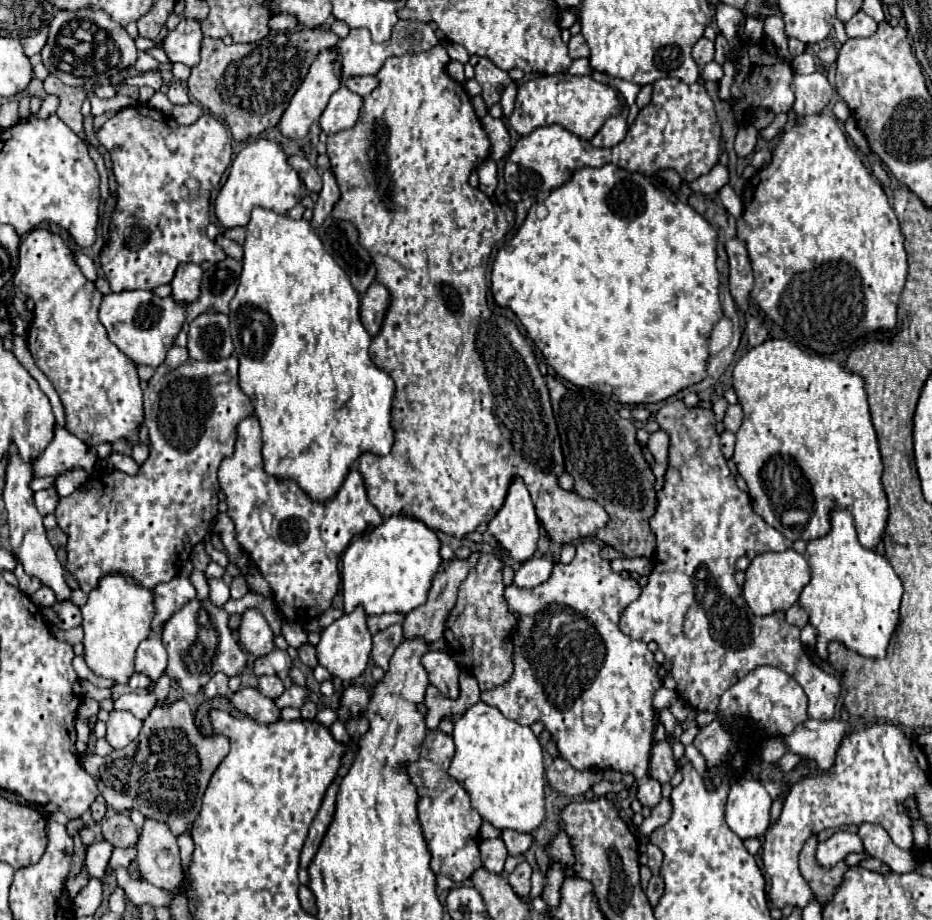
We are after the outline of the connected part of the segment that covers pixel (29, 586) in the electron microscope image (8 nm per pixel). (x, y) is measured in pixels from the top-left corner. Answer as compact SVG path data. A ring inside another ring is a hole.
M21 564L15 568L15 576L19 578L19 590L21 590L23 594L27 594L27 596L35 594L35 592L43 586L43 584L41 584L41 580L35 580L33 576L27 576Z

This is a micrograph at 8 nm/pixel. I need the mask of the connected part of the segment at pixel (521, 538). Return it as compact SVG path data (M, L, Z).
M515 476L509 484L507 490L507 498L501 506L501 510L495 514L495 518L489 522L489 532L497 538L497 542L509 552L511 558L515 558L517 562L525 562L533 556L533 552L537 550L537 540L539 540L539 532L541 532L541 524L539 518L535 514L535 506L531 502L531 496L527 492L525 482Z

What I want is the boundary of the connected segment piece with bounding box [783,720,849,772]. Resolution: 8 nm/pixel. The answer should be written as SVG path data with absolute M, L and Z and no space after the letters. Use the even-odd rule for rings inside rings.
M807 720L791 736L785 736L783 740L787 742L789 752L807 756L809 760L817 762L821 770L827 772L833 766L839 744L843 742L843 736L847 736L847 732L849 722L843 720Z

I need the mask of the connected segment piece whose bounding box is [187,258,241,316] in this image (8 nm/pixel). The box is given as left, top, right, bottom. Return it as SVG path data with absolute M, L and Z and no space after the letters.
M225 258L223 262L213 264L203 272L201 296L197 302L187 306L187 312L199 316L203 312L221 312L229 314L229 302L239 288L241 262L233 258Z

